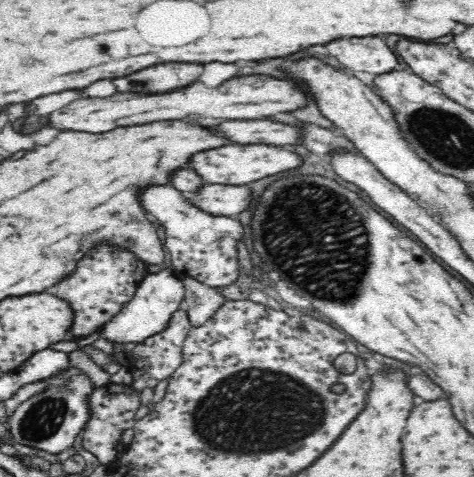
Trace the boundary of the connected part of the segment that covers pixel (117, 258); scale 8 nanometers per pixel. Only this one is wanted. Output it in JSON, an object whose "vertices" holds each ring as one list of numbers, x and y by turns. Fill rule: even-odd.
{"vertices":[[100,244,100,248,92,248,92,252,76,264,72,276,60,280,56,288,48,288,54,296,66,300,74,312,68,340,76,342,96,330,102,330,134,298,138,286,150,274,148,266,148,262,140,260,128,248,108,248,108,244]]}

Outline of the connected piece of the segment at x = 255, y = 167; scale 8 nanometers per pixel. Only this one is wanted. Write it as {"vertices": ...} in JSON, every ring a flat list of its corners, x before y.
{"vertices":[[226,144,220,148,212,148,206,152,198,152,192,156,190,166,206,184,220,184,220,186,244,186,248,182,260,180,268,174,284,172,288,168,300,168,298,154,278,150,278,146,266,146,266,144]]}

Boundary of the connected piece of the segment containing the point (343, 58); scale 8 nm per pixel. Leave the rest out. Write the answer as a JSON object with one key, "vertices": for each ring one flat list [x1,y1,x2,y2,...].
{"vertices":[[376,36,344,38,332,40,332,44,316,44,316,48,310,48,310,54,326,54,336,58,336,62,348,72,362,70,376,76,394,72,398,66,398,58,384,44,384,38]]}

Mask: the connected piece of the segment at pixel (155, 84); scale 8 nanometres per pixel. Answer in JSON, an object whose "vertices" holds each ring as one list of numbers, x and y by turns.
{"vertices":[[164,64,156,68,144,68,124,78,114,78,110,82,118,88,118,92,134,92,140,96,150,96,184,88,196,82,198,74,202,74,200,64]]}

